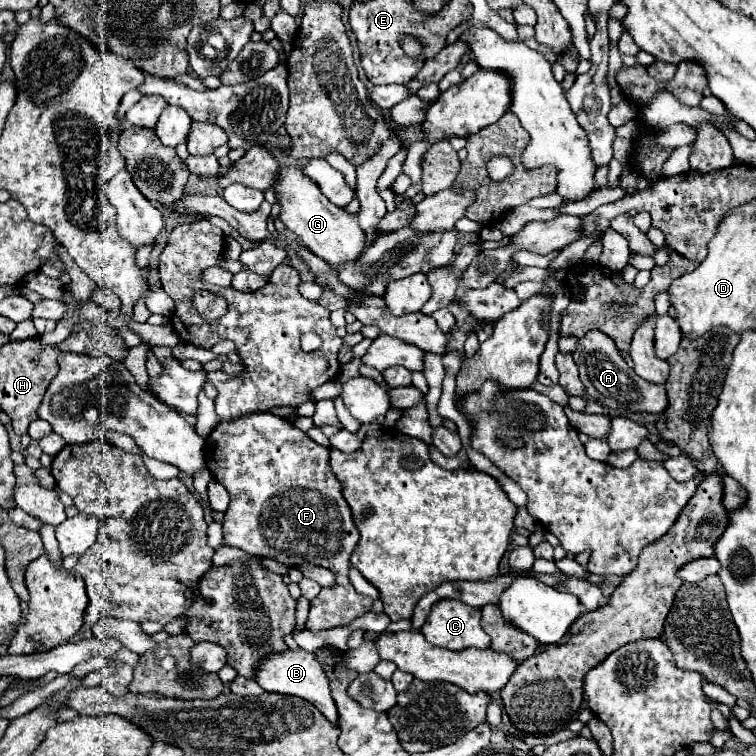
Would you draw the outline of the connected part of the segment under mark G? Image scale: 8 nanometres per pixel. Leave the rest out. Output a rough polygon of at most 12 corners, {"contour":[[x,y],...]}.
{"contour":[[281,169],[279,219],[331,267],[371,245],[301,169]]}

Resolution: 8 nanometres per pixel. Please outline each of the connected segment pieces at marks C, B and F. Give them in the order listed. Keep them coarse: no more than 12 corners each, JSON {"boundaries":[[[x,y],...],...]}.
{"boundaries":[[[433,605],[421,633],[435,647],[487,649],[481,611]],[[313,653],[263,659],[265,691],[309,701],[339,725],[329,679]],[[273,413],[219,423],[227,545],[339,583],[309,631],[370,611],[347,576],[359,533],[327,447]]]}

